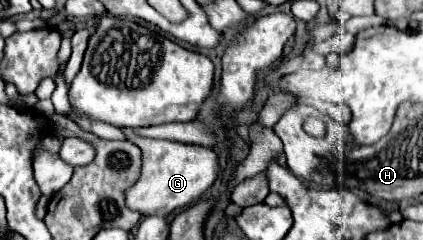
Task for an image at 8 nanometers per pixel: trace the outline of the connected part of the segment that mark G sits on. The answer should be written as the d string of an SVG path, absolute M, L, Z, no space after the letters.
M122 129L128 140L142 149L142 175L136 185L128 189L126 203L130 209L140 211L142 215L168 215L174 209L184 209L196 203L216 181L220 163L218 155L200 145L186 145L178 141L162 141L162 139L142 138L132 129Z

